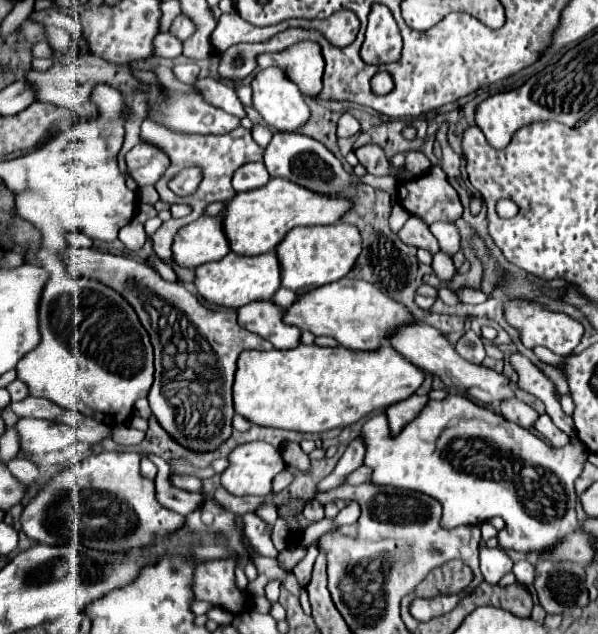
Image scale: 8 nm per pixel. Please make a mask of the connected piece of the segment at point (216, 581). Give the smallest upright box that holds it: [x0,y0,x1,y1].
[193,561,253,615]

